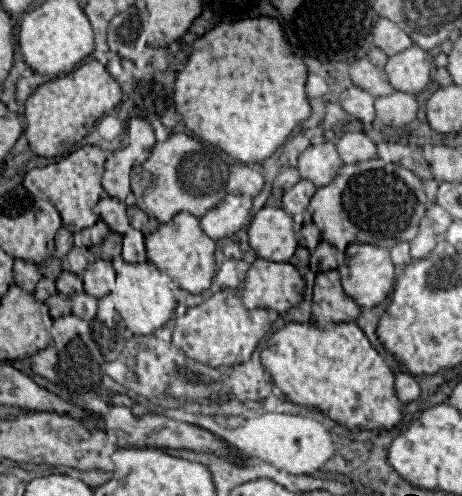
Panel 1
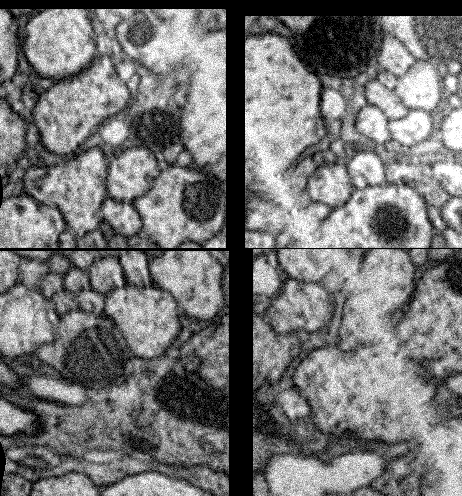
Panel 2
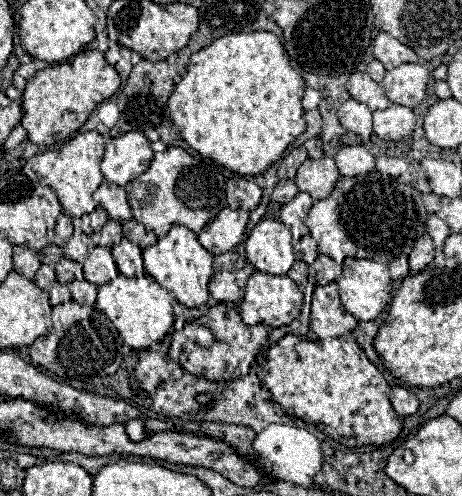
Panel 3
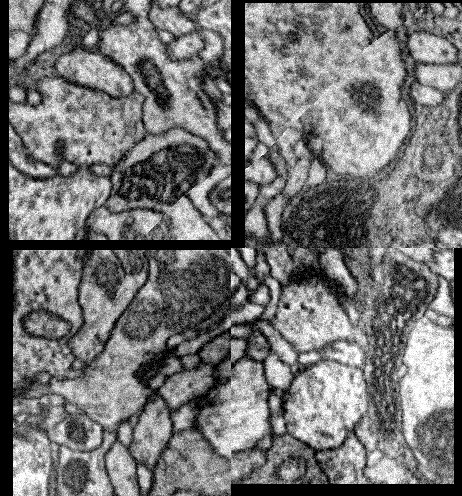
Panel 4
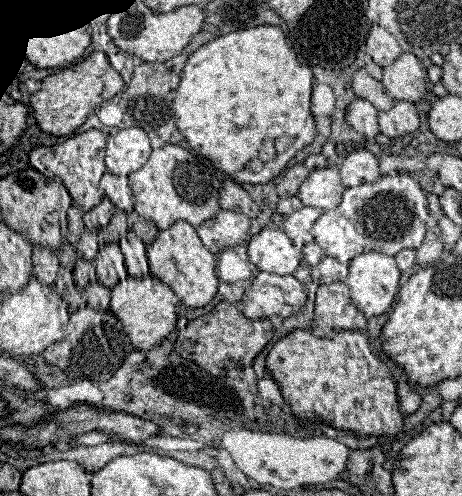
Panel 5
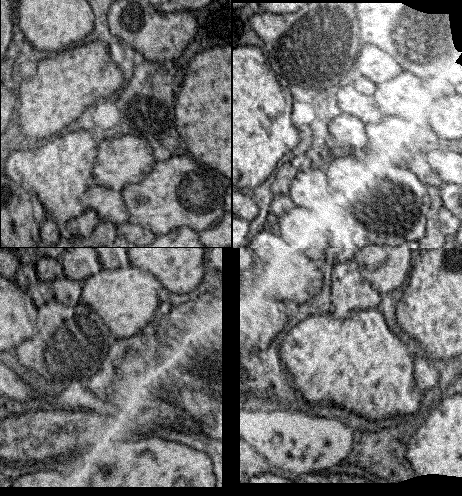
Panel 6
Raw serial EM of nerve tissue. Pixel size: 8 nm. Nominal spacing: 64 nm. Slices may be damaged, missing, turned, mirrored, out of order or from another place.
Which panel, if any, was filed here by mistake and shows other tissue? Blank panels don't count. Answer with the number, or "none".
4

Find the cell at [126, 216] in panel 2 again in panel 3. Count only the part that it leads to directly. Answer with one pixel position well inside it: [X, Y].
[113, 198]

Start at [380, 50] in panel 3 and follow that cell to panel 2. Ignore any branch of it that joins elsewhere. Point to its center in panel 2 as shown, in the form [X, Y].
[394, 57]

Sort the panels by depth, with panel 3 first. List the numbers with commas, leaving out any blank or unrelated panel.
3, 1, 6, 5, 2

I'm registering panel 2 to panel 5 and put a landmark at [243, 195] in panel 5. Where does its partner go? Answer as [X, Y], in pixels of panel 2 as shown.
[269, 210]

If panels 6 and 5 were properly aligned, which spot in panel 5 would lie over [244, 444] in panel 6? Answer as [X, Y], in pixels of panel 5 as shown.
[229, 460]

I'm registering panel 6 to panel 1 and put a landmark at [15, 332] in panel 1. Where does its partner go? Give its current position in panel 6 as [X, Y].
[0, 323]

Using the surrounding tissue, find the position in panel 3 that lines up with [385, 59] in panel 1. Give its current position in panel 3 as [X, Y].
[384, 72]

